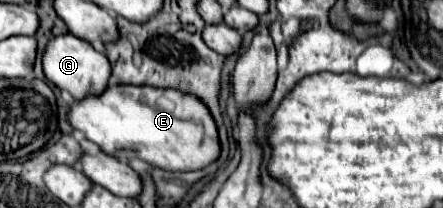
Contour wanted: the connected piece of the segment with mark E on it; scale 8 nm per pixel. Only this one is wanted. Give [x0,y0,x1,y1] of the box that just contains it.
[69,85,221,171]

